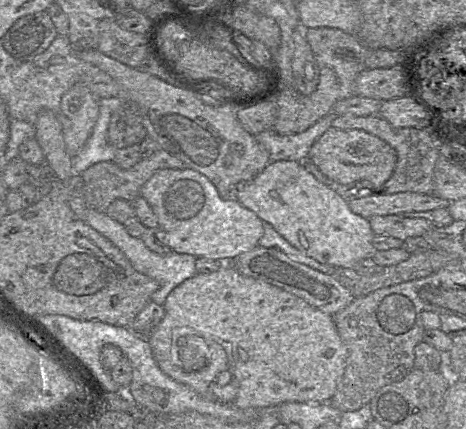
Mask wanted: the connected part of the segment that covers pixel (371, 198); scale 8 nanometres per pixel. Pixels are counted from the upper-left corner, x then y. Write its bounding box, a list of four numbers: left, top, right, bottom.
[348,193,450,219]

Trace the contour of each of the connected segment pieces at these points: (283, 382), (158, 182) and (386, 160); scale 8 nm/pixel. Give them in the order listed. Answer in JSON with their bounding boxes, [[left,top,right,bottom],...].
[[147,264,347,409],[142,168,263,262],[308,127,397,185]]

